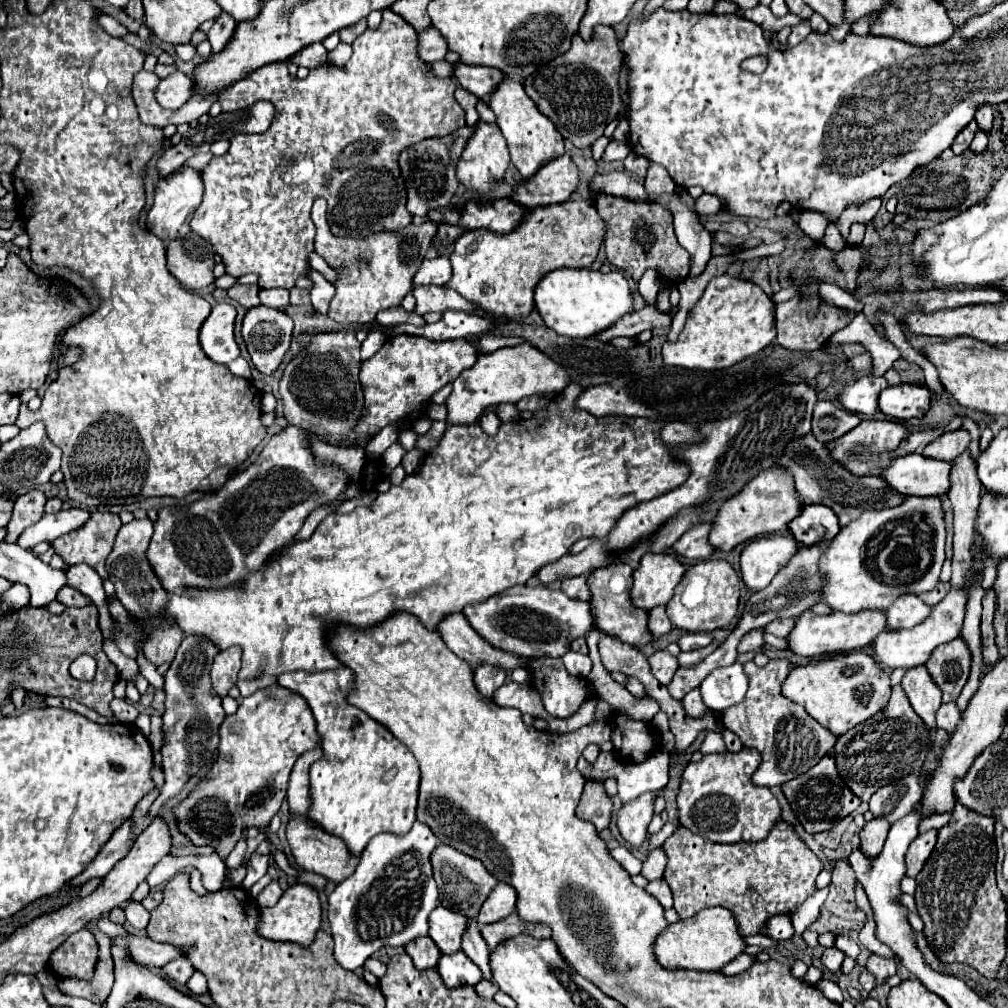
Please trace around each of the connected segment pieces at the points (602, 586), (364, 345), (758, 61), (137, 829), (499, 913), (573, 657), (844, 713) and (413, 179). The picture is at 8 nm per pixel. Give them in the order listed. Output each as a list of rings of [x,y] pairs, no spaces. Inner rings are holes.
[[[626,563],[608,565],[608,567],[598,567],[598,569],[590,571],[588,577],[586,577],[586,579],[588,579],[590,593],[592,593],[592,597],[590,597],[590,611],[592,611],[592,615],[594,615],[594,625],[596,625],[596,629],[600,629],[600,631],[604,631],[604,633],[608,633],[608,635],[612,635],[612,637],[618,637],[620,641],[642,649],[644,645],[650,643],[650,633],[646,633],[646,615],[648,615],[648,613],[642,611],[642,609],[632,607],[632,603],[630,603],[630,593],[628,593],[628,591],[624,591],[624,593],[620,593],[620,595],[614,595],[614,593],[608,591],[608,581],[610,581],[614,569],[620,571],[628,581],[632,579],[632,571],[634,571],[634,569],[632,569],[630,565],[626,565]]]
[[[370,331],[368,337],[361,343],[361,360],[365,361],[366,359],[370,359],[384,343],[386,343],[386,335],[384,335],[384,333],[380,333],[380,331]]]
[[[755,56],[744,60],[741,63],[741,68],[749,72],[760,74],[764,72],[768,64],[768,59],[766,56]]]
[[[154,787],[148,795],[144,795],[144,799],[136,805],[134,813],[132,813],[132,819],[134,819],[134,839],[138,837],[152,822],[152,819],[149,818],[148,813],[150,813],[150,805],[154,803],[154,799],[160,795],[160,787]]]
[[[498,883],[478,913],[478,925],[496,923],[516,909],[516,891],[508,883]]]
[[[568,651],[564,653],[562,657],[566,669],[576,675],[576,677],[588,677],[588,673],[592,671],[592,659],[588,655],[582,655],[582,653],[574,653],[574,651]]]
[[[856,651],[836,657],[826,657],[816,663],[792,667],[782,683],[782,695],[802,705],[820,725],[834,735],[842,735],[850,727],[866,721],[880,711],[890,699],[890,677],[870,655]]]
[[[462,127],[446,137],[434,137],[434,139],[424,139],[412,147],[406,147],[398,155],[398,167],[400,173],[406,181],[406,191],[408,191],[408,211],[412,215],[426,215],[430,209],[436,207],[446,207],[452,199],[452,195],[458,189],[458,179],[456,179],[456,163],[460,159],[460,153],[470,139],[474,127]]]

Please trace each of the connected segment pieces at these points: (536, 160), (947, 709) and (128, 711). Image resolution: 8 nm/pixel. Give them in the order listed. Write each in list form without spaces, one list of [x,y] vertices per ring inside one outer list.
[[[510,77],[502,79],[492,91],[488,99],[488,107],[494,111],[496,123],[508,141],[512,163],[516,165],[516,169],[522,173],[524,179],[530,179],[544,163],[564,155],[562,135],[558,135],[558,129],[550,123],[550,119],[546,119],[538,111],[538,107],[534,107],[534,101],[526,95],[524,85],[520,81],[514,81]]]
[[[950,701],[950,703],[944,703],[940,709],[938,709],[938,713],[936,713],[936,723],[938,723],[938,727],[942,727],[944,731],[954,731],[956,729],[956,725],[958,725],[958,721],[960,721],[960,713],[958,713],[960,709],[956,707],[956,703],[954,701]]]
[[[112,699],[110,709],[120,723],[134,723],[138,717],[138,709],[134,705],[126,703],[126,699]]]

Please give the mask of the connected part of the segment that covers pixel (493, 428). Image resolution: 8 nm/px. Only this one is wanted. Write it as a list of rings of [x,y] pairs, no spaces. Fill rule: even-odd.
[[[486,413],[486,415],[482,415],[482,419],[480,419],[480,427],[482,427],[488,435],[496,435],[496,431],[498,431],[498,427],[500,427],[500,419],[496,417],[496,413]]]

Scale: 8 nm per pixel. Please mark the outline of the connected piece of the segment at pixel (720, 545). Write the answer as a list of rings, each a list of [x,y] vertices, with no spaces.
[[[772,467],[770,471],[756,475],[750,483],[746,483],[746,487],[738,495],[734,495],[734,499],[728,499],[720,507],[712,523],[708,541],[716,551],[732,551],[736,545],[750,541],[758,535],[782,533],[788,529],[790,519],[798,515],[800,507],[802,503],[798,499],[794,485],[790,483],[790,475],[786,475],[786,471],[778,467]]]

